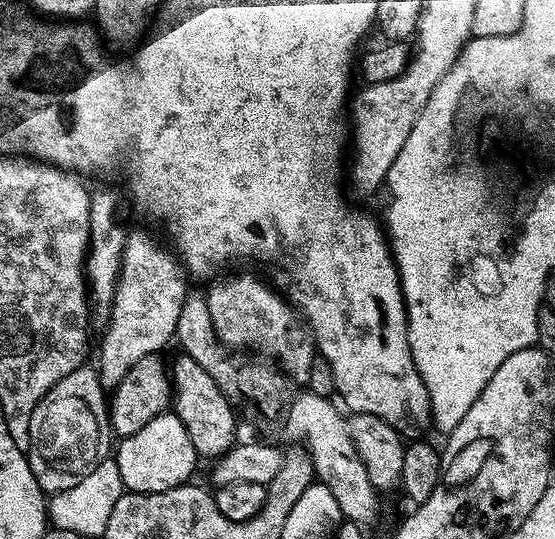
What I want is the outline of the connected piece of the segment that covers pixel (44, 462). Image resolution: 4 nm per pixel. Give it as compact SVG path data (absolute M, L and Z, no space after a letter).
M93 367L72 370L72 374L60 378L60 382L44 394L36 410L32 410L30 447L26 452L32 474L43 493L69 490L87 474L92 474L101 460L107 459L109 448L111 451L107 389L103 388Z

